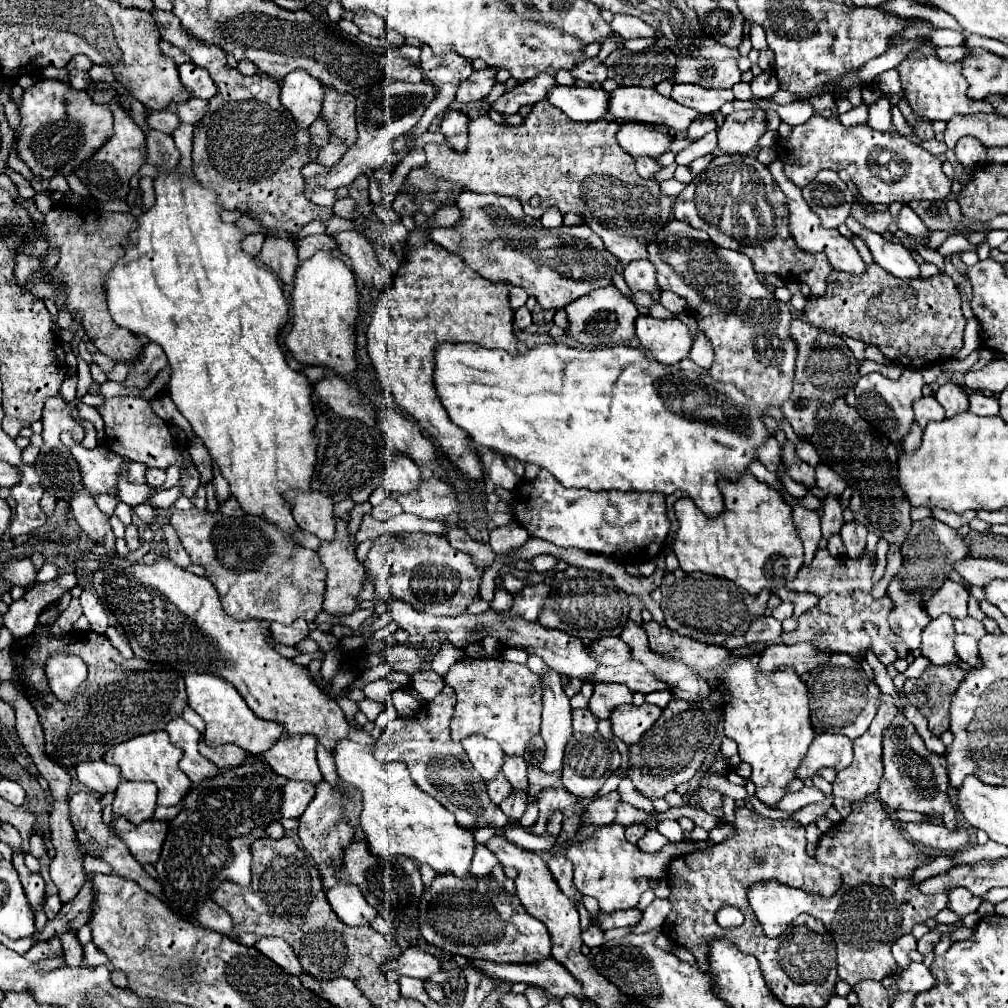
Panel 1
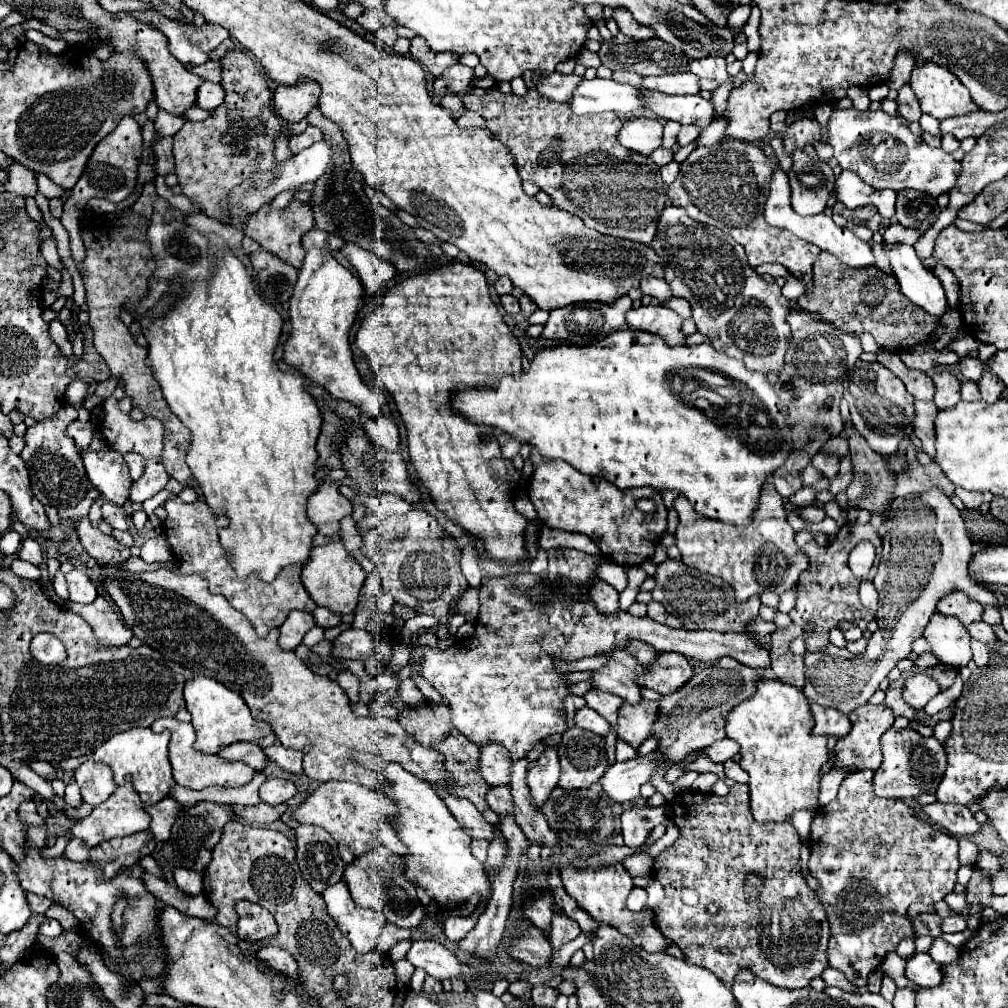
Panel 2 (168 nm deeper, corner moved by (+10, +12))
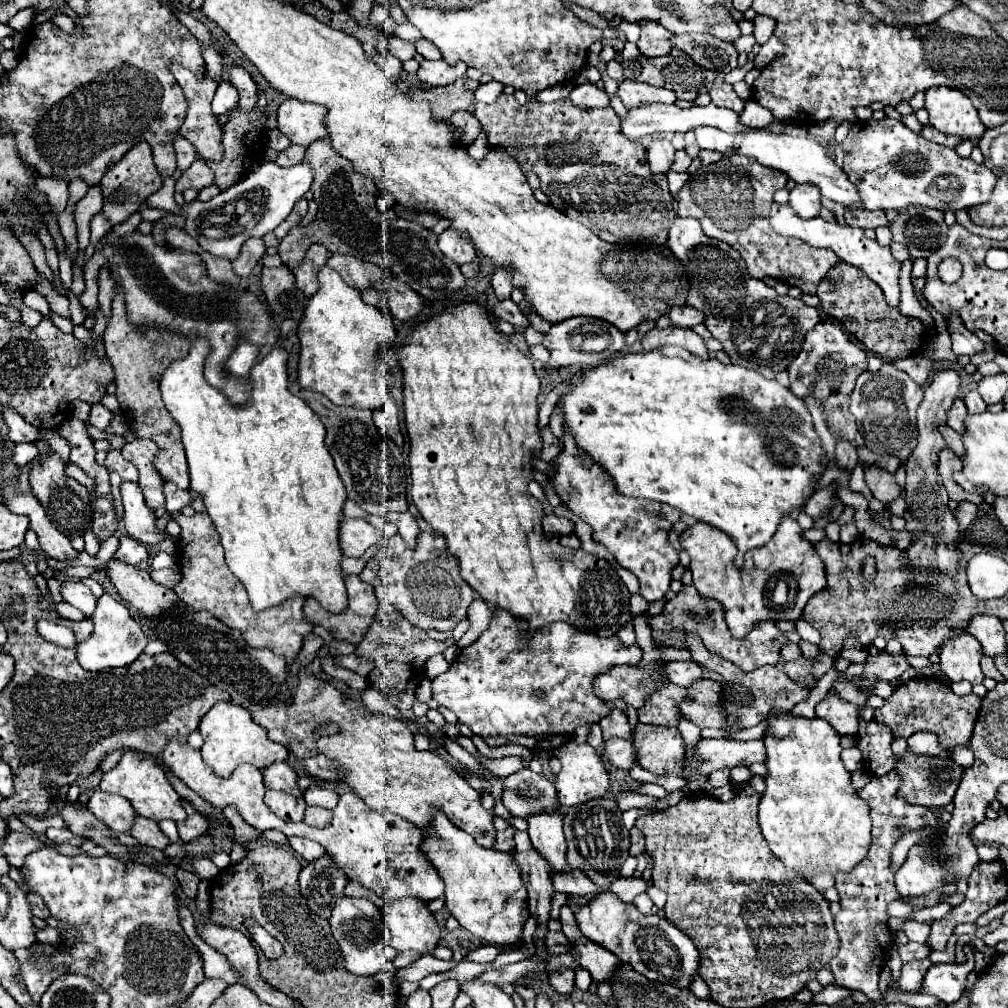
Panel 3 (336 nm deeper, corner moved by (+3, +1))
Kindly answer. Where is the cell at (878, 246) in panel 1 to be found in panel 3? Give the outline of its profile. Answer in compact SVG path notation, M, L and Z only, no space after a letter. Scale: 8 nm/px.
M950 315L948 319L948 331L952 335L952 349L956 355L976 355L976 353L982 353L986 349L984 341L980 341L974 333L970 333L958 315Z

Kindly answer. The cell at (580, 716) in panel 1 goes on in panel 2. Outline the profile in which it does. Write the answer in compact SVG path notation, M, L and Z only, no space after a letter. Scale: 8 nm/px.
M587 706L575 710L575 724L579 728L591 730L591 732L601 734L601 736L607 736L607 732L609 732L607 720L603 720L603 716L599 716L593 708L587 708Z

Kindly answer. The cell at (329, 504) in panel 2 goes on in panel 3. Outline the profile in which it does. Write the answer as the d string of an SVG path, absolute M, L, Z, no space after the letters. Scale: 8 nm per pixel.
M344 519L340 525L340 547L346 557L360 557L382 539L384 533L364 519Z

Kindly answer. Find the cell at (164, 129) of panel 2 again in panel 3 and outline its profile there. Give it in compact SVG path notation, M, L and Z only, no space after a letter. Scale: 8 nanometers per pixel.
M180 135L174 139L174 149L176 149L176 157L178 157L178 169L182 169L182 171L186 171L198 159L198 153L188 143L188 139L184 139Z

